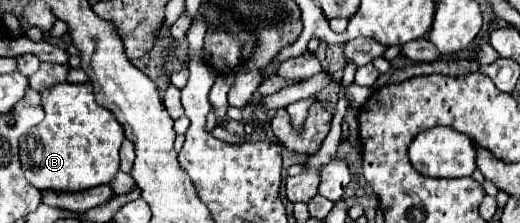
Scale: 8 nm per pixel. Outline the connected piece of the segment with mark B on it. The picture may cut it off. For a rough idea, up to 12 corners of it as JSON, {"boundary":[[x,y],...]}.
{"boundary":[[91,84],[41,92],[45,120],[19,140],[41,192],[119,172],[121,124]]}

